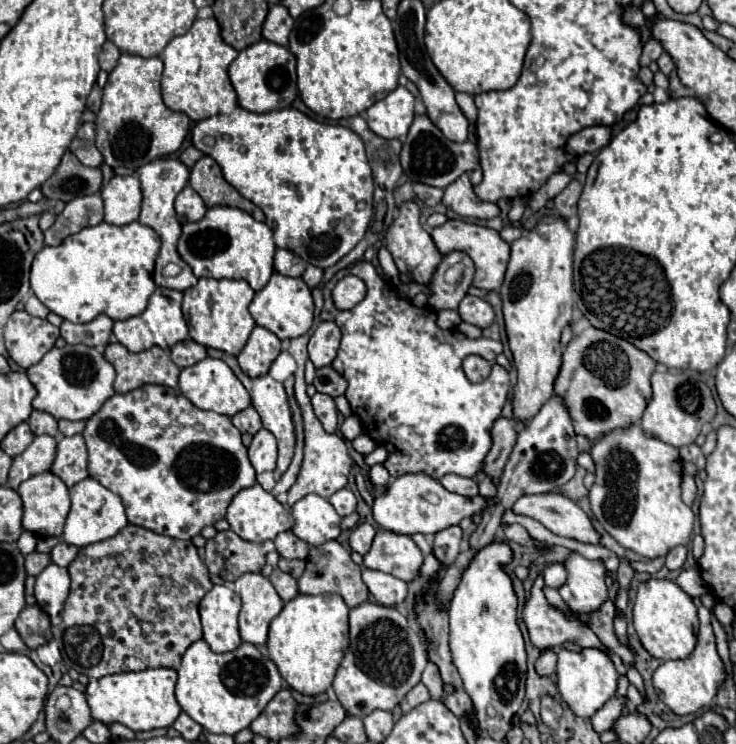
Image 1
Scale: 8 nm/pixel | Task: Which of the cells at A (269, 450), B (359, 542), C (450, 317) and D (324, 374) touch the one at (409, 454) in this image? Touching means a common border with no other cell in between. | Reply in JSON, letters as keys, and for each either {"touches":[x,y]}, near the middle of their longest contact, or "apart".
{"A":"apart","B":"apart","C":{"touches":[440,326]},"D":{"touches":[342,377]}}

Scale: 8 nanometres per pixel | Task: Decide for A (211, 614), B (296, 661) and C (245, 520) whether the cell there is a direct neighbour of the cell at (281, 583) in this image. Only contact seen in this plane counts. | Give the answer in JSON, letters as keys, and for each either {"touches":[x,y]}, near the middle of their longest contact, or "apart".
{"A":"apart","B":{"touches":[292,598]},"C":"apart"}

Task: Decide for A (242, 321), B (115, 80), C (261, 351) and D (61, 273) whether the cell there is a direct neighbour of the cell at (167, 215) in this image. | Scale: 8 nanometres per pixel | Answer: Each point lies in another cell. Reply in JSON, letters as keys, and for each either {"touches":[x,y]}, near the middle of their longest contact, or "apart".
{"A":{"touches":[191,285]},"B":{"touches":[150,161]},"C":"apart","D":{"touches":[158,251]}}

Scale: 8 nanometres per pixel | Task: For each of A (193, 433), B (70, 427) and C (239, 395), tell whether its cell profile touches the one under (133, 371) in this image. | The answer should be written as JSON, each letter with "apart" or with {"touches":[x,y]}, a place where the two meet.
{"A":{"touches":[147,383]},"B":"apart","C":{"touches":[178,378]}}

